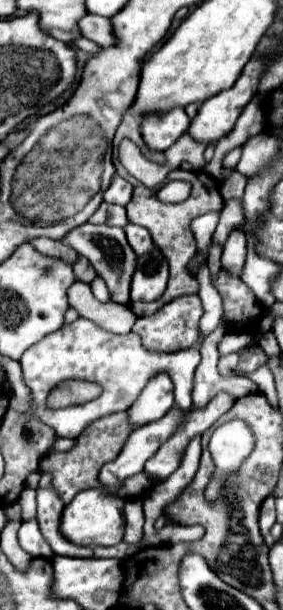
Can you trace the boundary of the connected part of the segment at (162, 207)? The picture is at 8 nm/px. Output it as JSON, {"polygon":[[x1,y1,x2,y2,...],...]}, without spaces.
{"polygon":[[121,165,115,167,115,173,123,179,127,179,133,185,133,199,127,205,127,217,131,223,137,223,145,229,149,229,155,245,161,249,161,253,165,255,167,263,169,263,169,283,167,283,167,291,153,303,169,303,179,295,187,295,187,293,198,293,199,283,195,275,192,275,187,269,187,265,197,252,196,240,191,230,191,222,195,217,199,217,201,213,209,213,209,211,221,211,223,203,213,203,213,187,197,187,197,173,185,171,185,169,175,169,169,173,169,179,181,179,181,181,191,181,193,189,187,201,179,203,179,205,167,205,161,203,157,199,157,191,147,189,145,185,141,185,135,177,131,177]]}

